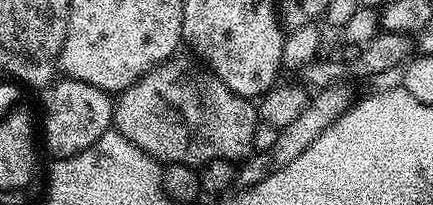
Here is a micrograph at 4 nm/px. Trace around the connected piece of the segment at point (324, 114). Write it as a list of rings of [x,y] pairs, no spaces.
[[[343,82],[335,83],[333,87],[327,87],[321,91],[315,92],[309,98],[306,110],[291,125],[279,128],[275,138],[274,145],[268,149],[253,150],[247,159],[239,164],[235,186],[243,189],[253,187],[262,181],[266,181],[266,177],[271,177],[274,173],[279,173],[286,165],[290,165],[290,161],[294,161],[302,153],[306,153],[306,149],[310,149],[310,145],[314,145],[314,141],[318,141],[318,137],[322,137],[322,133],[326,129],[330,129],[330,125],[334,125],[339,119],[347,113],[348,108],[353,106],[352,91]]]

